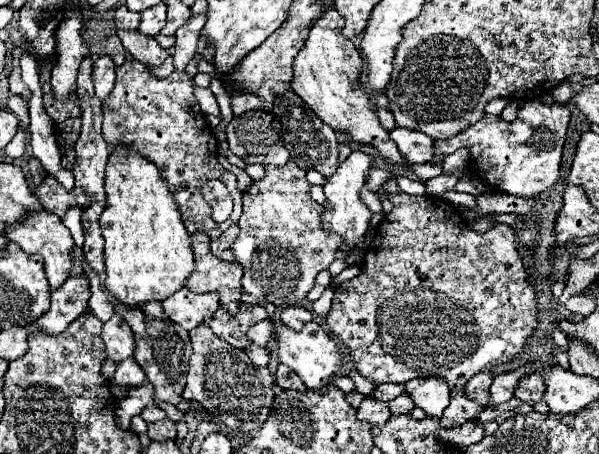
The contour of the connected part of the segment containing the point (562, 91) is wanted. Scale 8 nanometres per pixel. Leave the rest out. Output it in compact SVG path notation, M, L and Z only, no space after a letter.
M566 80L563 81L563 83L560 83L551 91L551 95L557 103L566 104L569 101L569 99L571 99L573 95L576 94L576 92L570 85L571 84L569 84Z

